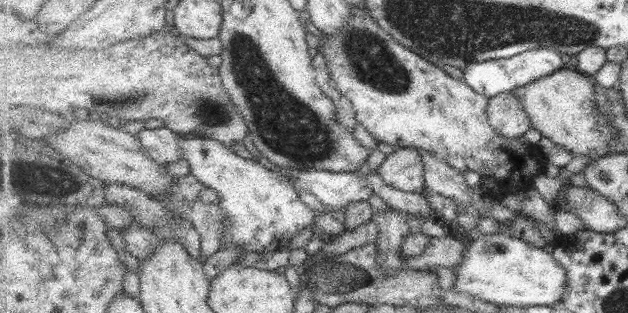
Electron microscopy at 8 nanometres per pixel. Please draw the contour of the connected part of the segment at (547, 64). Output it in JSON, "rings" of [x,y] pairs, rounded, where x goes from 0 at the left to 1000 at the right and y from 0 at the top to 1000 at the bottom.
{"rings":[[[855,153],[831,166],[815,185],[752,198],[737,227],[737,249],[755,291],[782,316],[799,297],[812,297],[825,275],[838,275],[838,268],[861,256],[869,243],[879,243],[882,230],[889,230],[900,214],[903,214],[903,204],[895,198],[892,166],[885,166],[879,153]]]}

